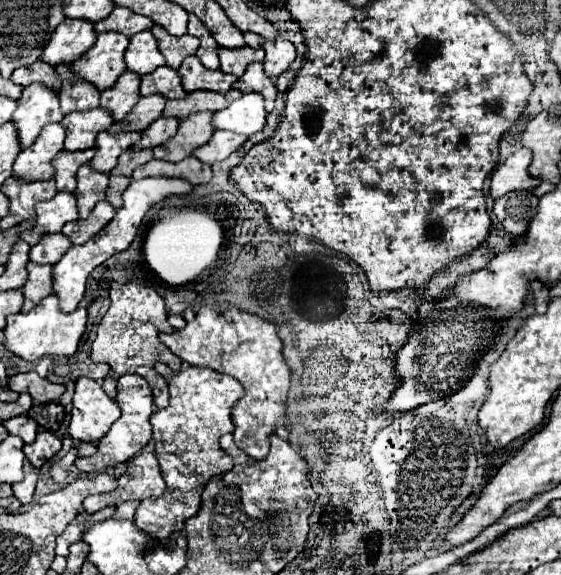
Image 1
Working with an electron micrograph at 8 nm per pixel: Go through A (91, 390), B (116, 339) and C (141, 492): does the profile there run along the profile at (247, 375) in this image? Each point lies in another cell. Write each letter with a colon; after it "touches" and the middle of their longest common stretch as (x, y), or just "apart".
A: apart
B: touches (159, 337)
C: apart

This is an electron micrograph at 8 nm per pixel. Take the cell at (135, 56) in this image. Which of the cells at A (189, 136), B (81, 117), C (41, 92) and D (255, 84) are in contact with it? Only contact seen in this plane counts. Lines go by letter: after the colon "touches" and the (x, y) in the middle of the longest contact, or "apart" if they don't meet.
A: apart
B: apart
C: apart
D: apart

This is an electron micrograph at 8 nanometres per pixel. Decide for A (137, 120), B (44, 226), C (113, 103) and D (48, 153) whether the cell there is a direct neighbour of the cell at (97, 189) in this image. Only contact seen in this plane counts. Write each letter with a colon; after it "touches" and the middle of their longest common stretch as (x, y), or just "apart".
A: apart
B: touches (76, 204)
C: apart
D: apart

